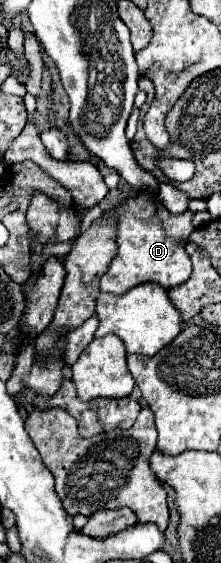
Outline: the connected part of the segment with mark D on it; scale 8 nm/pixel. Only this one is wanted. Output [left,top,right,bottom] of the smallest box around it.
[99,188,195,296]

